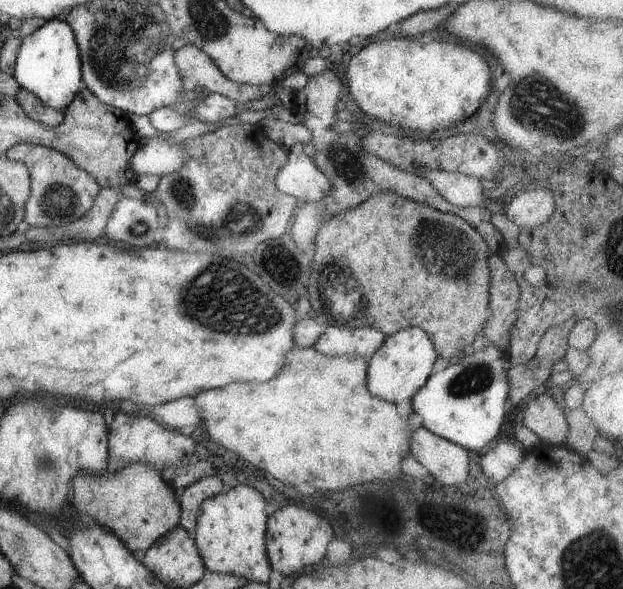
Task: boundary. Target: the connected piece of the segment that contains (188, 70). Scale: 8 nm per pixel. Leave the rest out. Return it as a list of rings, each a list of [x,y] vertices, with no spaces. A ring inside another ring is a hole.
[[[188,43],[174,50],[174,62],[183,90],[190,96],[201,93],[209,97],[226,97],[242,104],[260,99],[271,89],[270,86],[250,86],[232,82],[219,71],[207,54],[193,44]],[[196,87],[199,87],[198,90]]]

